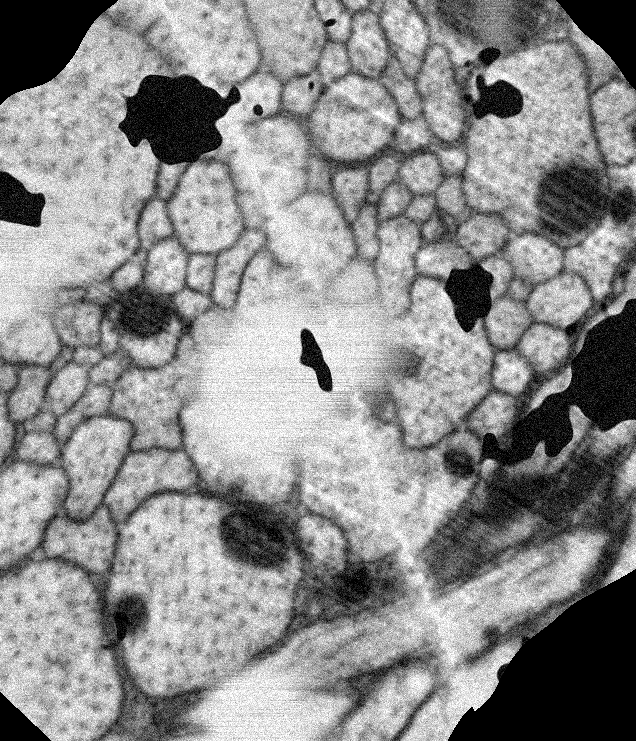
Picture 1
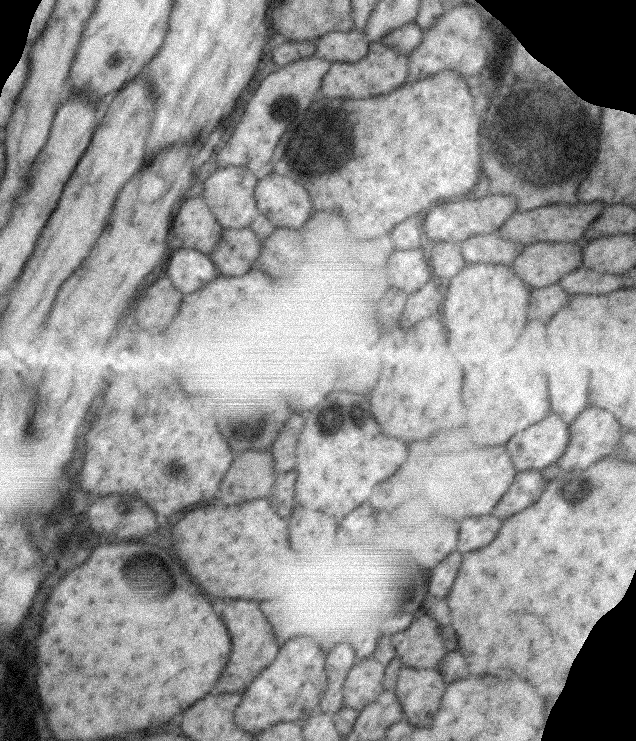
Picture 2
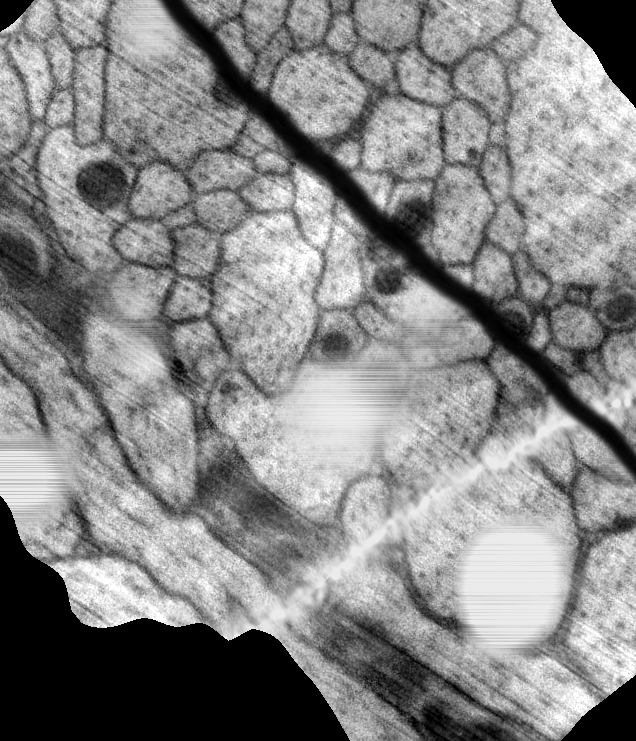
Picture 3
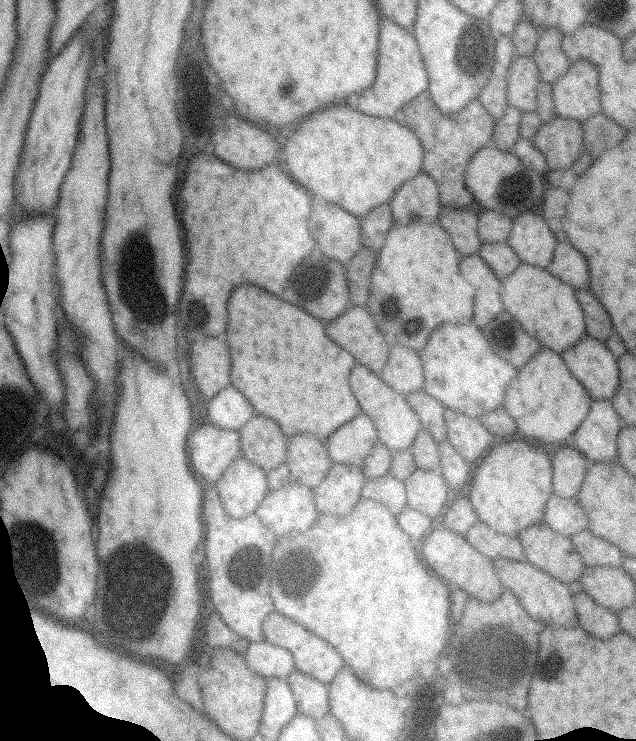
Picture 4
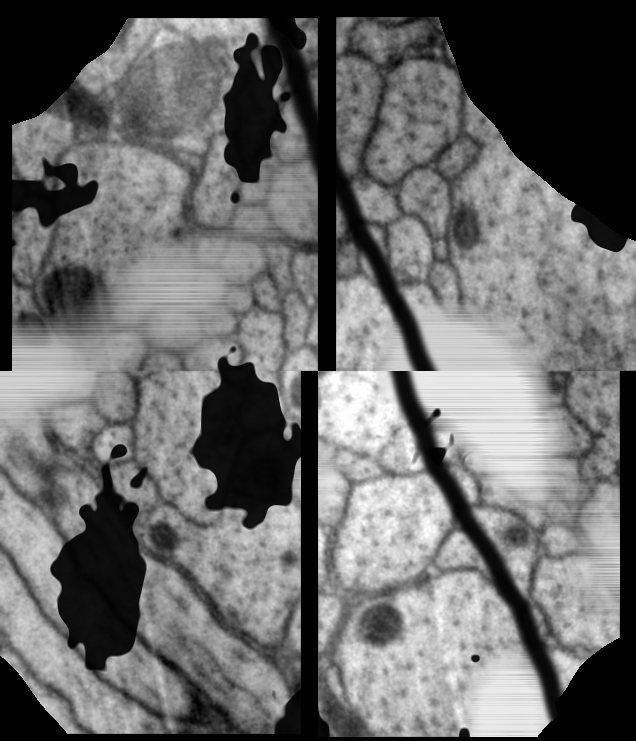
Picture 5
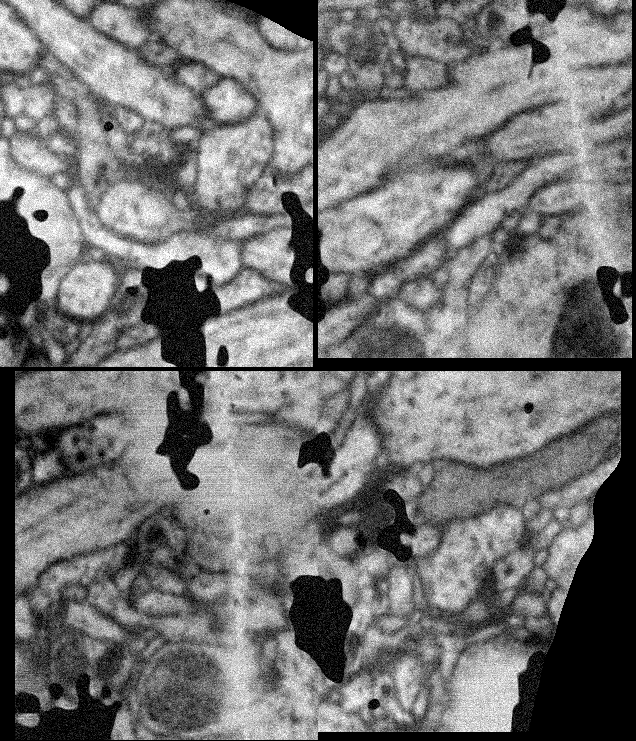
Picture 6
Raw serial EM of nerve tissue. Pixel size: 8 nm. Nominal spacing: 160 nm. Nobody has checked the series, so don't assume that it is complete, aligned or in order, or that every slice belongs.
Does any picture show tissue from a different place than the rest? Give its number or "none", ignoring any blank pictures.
6

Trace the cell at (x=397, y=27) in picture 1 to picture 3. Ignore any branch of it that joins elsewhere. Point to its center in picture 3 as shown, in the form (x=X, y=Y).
(x=263, y=13)

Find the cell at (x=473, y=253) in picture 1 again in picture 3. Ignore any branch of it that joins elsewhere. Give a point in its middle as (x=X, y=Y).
(x=213, y=169)

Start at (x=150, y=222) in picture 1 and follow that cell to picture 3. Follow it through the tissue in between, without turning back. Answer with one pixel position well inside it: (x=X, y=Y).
(x=505, y=228)

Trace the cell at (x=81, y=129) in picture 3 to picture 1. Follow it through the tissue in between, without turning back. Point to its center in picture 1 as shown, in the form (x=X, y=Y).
(x=616, y=112)

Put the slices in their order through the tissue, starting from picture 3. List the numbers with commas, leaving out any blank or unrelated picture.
3, 4, 5, 2, 1

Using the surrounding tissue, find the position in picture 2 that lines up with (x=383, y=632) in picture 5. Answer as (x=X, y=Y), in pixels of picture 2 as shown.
(x=150, y=584)

